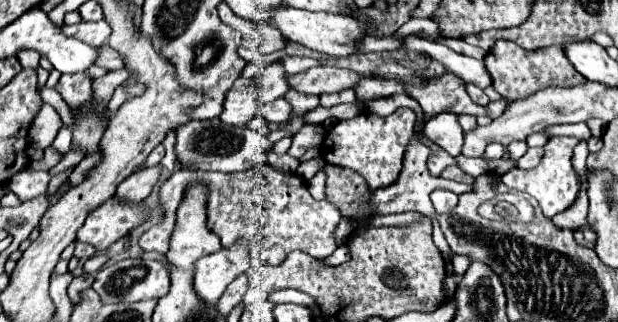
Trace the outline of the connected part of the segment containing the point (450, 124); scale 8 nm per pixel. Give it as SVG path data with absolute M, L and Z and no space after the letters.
M441 112L431 116L425 122L425 134L439 144L447 154L459 156L463 148L463 128L457 120L457 114L451 112Z

